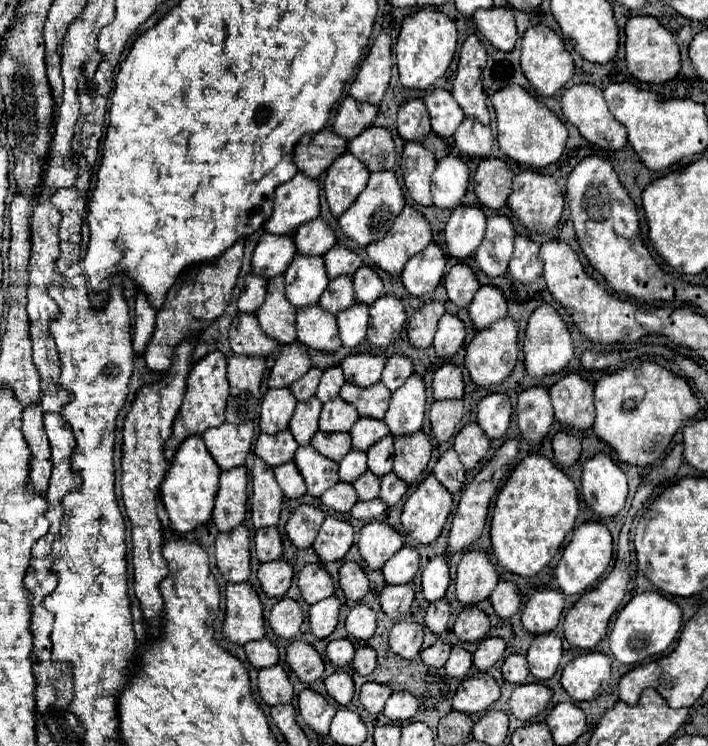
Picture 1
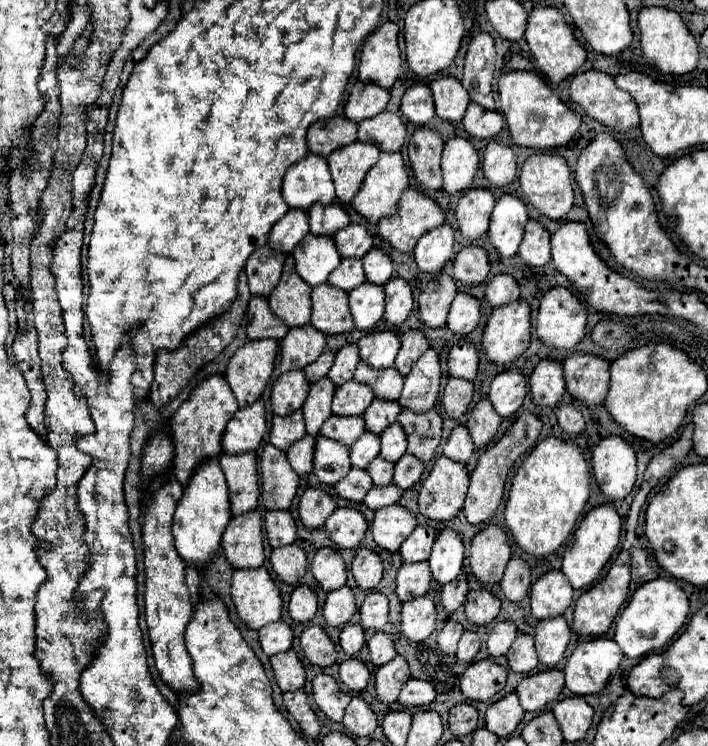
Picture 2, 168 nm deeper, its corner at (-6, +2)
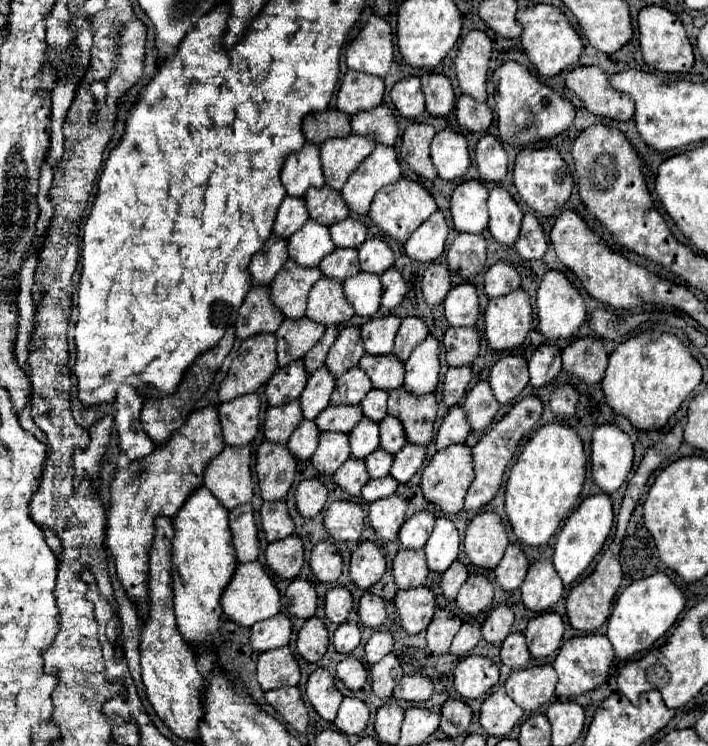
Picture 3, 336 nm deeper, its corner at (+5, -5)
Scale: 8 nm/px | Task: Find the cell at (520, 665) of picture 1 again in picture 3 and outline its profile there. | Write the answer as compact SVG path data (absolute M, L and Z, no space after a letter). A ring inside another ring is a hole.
M513 632L501 644L501 664L509 668L525 668L531 662L529 650L525 646L525 636L521 632Z

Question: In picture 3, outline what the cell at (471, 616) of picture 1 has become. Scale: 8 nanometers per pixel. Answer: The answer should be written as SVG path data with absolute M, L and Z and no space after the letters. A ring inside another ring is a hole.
M469 576L457 594L457 608L467 616L479 616L491 608L493 586L483 576Z

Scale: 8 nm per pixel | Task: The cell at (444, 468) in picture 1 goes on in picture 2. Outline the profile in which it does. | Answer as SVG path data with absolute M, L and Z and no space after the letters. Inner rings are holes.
M456 425L444 445L444 455L454 461L466 463L472 453L474 453L474 443L472 443L472 435L468 433L468 427Z

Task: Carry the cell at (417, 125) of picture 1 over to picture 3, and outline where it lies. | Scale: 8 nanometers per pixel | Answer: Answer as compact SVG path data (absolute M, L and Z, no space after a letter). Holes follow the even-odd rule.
M405 78L391 90L391 100L397 112L405 118L417 118L425 112L425 98L421 92L419 78Z

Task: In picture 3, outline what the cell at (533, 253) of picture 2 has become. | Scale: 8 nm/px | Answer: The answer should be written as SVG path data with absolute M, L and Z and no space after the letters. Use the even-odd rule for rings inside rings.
M525 214L521 234L515 242L515 250L523 260L541 260L547 250L547 240L539 220L533 214Z

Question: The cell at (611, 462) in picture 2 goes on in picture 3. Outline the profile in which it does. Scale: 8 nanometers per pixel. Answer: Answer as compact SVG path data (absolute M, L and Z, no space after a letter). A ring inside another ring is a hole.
M613 424L597 426L591 444L591 476L605 494L615 494L633 466L633 442Z

